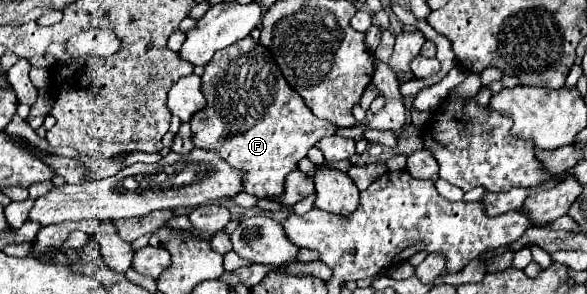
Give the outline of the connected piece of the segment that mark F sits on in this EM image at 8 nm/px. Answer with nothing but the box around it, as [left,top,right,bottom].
[189,38,339,198]

